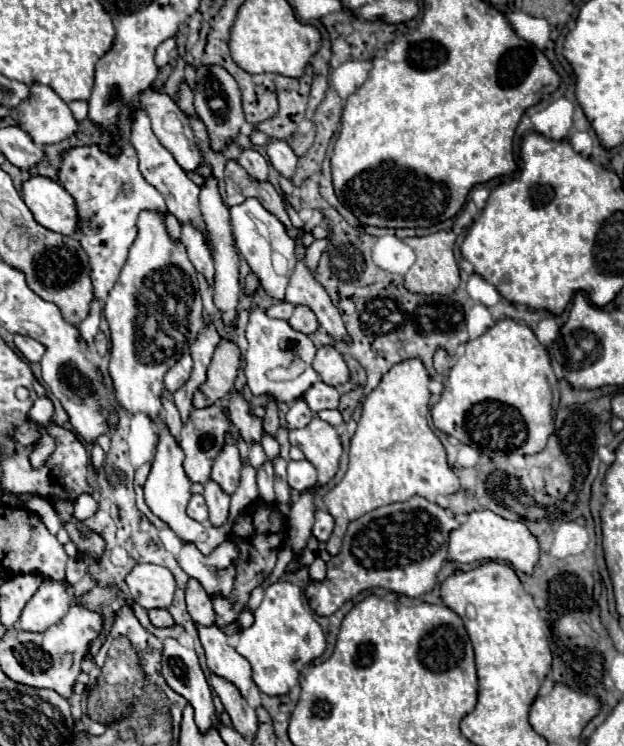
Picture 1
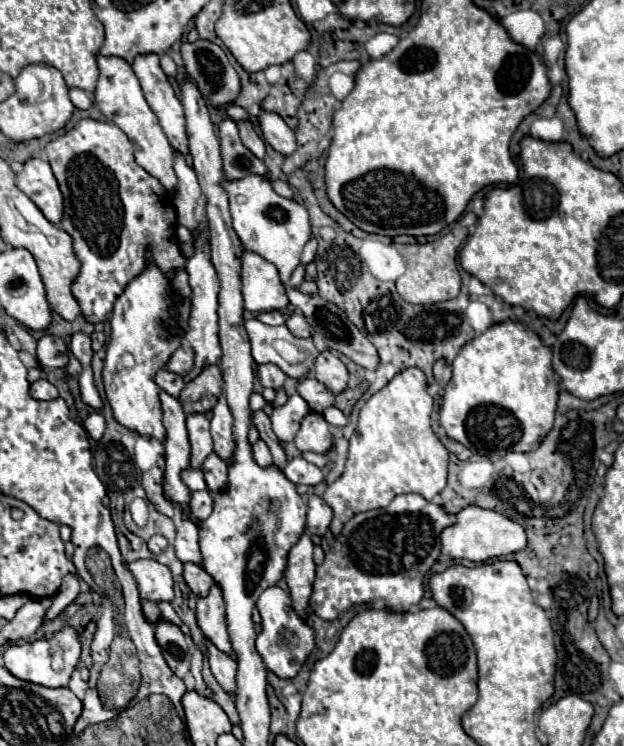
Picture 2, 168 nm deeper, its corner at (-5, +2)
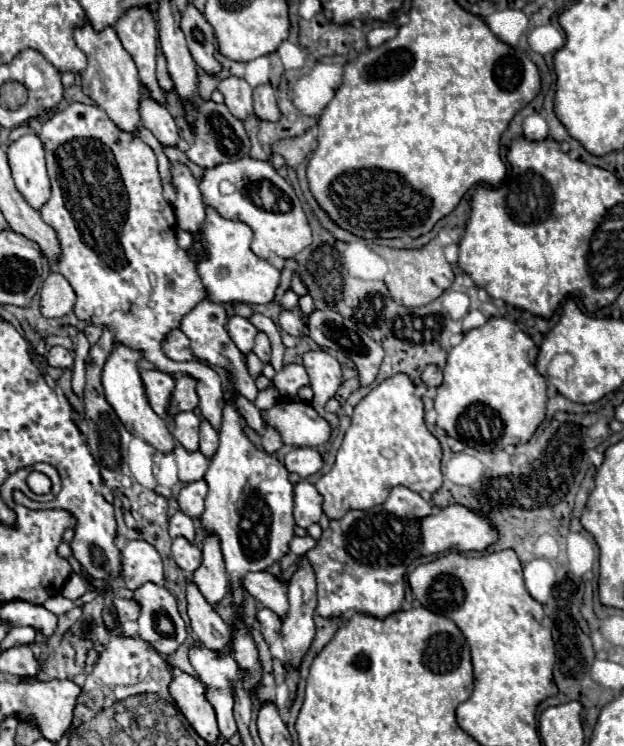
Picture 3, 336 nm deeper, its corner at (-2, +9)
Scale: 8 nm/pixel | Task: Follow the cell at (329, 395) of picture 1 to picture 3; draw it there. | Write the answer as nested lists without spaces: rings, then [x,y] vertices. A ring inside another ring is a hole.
[[[286,365],[280,373],[272,379],[274,387],[280,391],[280,395],[296,395],[300,387],[310,385],[310,377],[306,375],[306,369],[302,365]]]

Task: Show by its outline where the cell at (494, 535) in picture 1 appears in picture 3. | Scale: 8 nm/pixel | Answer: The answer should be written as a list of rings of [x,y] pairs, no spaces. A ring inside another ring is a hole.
[[[450,505],[436,515],[422,519],[422,543],[424,555],[436,555],[444,551],[484,551],[496,541],[496,527],[486,515],[478,515],[464,505]]]

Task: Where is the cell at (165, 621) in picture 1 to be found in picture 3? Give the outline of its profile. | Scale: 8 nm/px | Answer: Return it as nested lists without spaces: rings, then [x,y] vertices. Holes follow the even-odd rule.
[[[114,597],[112,599],[116,611],[118,611],[118,621],[126,623],[126,621],[136,621],[140,617],[140,603],[136,603],[136,599],[124,599],[124,597]]]

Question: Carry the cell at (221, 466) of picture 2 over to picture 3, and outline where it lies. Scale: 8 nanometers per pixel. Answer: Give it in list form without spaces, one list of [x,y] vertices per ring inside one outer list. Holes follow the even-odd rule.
[[[202,421],[200,427],[200,453],[208,459],[212,459],[218,451],[218,433],[212,429],[208,421]]]

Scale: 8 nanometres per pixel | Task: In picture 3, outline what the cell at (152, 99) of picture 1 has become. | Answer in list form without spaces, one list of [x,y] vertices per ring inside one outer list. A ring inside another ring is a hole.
[[[130,9],[118,23],[116,33],[124,49],[132,55],[138,75],[144,87],[148,87],[152,99],[166,107],[166,93],[156,81],[156,55],[158,55],[158,33],[156,19],[148,9]]]

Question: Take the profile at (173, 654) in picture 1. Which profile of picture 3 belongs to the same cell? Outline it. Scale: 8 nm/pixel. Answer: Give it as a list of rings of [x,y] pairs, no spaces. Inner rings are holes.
[[[146,583],[134,591],[134,599],[142,605],[138,635],[164,655],[176,653],[186,639],[186,625],[170,591],[162,585]]]

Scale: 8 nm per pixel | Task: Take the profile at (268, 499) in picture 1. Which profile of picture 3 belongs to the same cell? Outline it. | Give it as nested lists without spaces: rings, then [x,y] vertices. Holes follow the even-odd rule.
[[[238,397],[238,409],[240,409],[240,413],[242,413],[242,417],[246,419],[246,423],[248,423],[250,429],[254,429],[256,433],[264,431],[262,413],[254,407],[254,403],[250,403],[250,401],[244,399],[244,397]]]

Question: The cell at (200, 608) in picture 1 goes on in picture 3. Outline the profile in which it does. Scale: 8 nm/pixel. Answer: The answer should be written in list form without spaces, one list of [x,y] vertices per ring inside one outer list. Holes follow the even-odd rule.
[[[176,537],[172,541],[172,557],[176,565],[186,573],[194,573],[196,567],[200,567],[200,549],[184,537]]]

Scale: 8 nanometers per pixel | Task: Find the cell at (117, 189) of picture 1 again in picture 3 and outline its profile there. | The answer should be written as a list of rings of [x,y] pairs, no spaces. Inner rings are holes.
[[[72,103],[48,119],[40,129],[40,141],[46,151],[46,165],[52,183],[52,195],[40,209],[42,219],[54,227],[62,247],[62,261],[52,269],[62,273],[76,293],[74,315],[92,325],[114,329],[118,343],[144,351],[144,357],[164,373],[184,373],[198,381],[200,413],[218,431],[222,423],[224,393],[218,373],[200,361],[176,363],[162,353],[162,339],[170,329],[180,327],[180,319],[204,299],[206,291],[196,275],[196,265],[176,243],[176,217],[172,205],[162,197],[162,183],[154,151],[138,137],[128,135],[108,119],[98,105]]]

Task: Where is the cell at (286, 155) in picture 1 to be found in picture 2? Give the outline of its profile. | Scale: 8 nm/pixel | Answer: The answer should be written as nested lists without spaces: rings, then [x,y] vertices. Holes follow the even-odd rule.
[[[259,110],[259,128],[263,132],[263,138],[281,154],[291,154],[295,150],[295,134],[293,130],[285,124],[285,120],[271,110]]]

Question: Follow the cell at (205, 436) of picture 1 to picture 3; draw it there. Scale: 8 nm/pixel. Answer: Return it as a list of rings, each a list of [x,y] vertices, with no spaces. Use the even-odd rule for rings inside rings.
[[[178,413],[174,415],[174,437],[182,443],[182,447],[190,453],[198,451],[198,439],[200,439],[200,423],[202,417],[196,413]]]

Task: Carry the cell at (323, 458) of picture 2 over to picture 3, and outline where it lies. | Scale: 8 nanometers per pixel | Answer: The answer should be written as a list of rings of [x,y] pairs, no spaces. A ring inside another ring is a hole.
[[[318,349],[318,351],[308,351],[302,357],[304,367],[308,371],[310,377],[310,387],[314,391],[314,401],[312,407],[330,423],[332,429],[338,427],[338,417],[332,413],[324,411],[324,405],[330,397],[336,395],[338,387],[342,385],[342,369],[340,363],[326,351]]]

